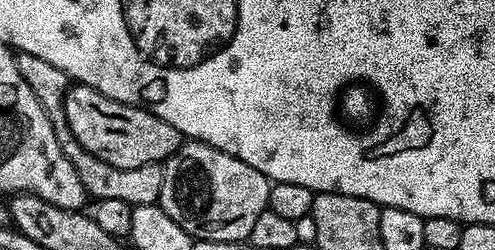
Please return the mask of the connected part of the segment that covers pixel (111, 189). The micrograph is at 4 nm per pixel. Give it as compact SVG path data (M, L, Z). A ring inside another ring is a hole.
M16 53L18 71L22 71L22 79L30 83L34 95L42 103L50 123L54 127L54 135L58 135L58 143L74 163L74 171L78 171L78 179L82 179L82 187L85 194L92 199L126 199L134 207L137 205L155 205L159 202L162 191L162 168L160 165L147 165L146 167L134 167L133 169L123 169L122 167L110 167L110 163L102 163L98 155L90 155L82 143L74 139L74 131L70 131L70 123L66 123L66 111L64 110L64 94L70 88L70 78L59 69L46 63L46 59L38 59L38 55L29 53Z

